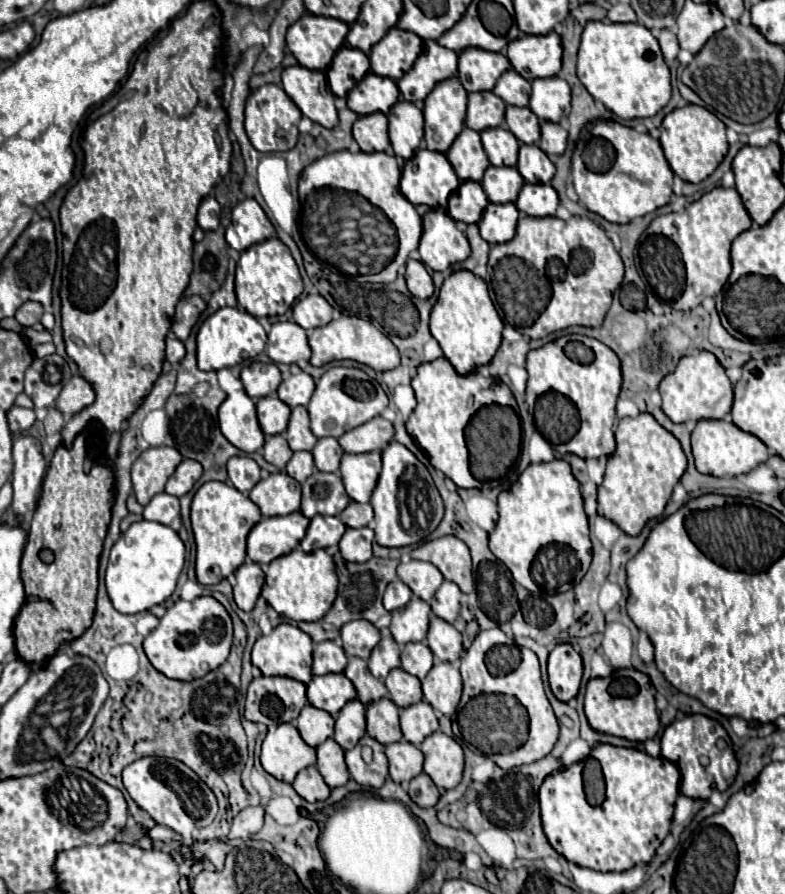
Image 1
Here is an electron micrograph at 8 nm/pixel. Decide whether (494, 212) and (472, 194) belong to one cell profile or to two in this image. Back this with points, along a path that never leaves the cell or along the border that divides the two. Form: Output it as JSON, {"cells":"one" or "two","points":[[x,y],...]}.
{"cells":"two","points":[[477,224],[481,220],[481,217],[483,216],[483,211],[485,211],[485,207],[487,207],[487,205],[490,202]]}

